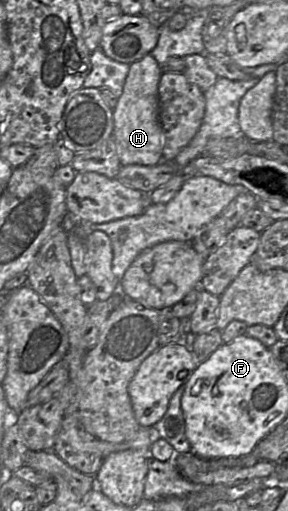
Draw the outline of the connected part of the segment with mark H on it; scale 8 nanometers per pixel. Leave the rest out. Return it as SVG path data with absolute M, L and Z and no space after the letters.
M147 54L130 64L122 95L113 110L113 138L122 166L155 166L163 161L164 133L159 120L158 86L161 65Z

